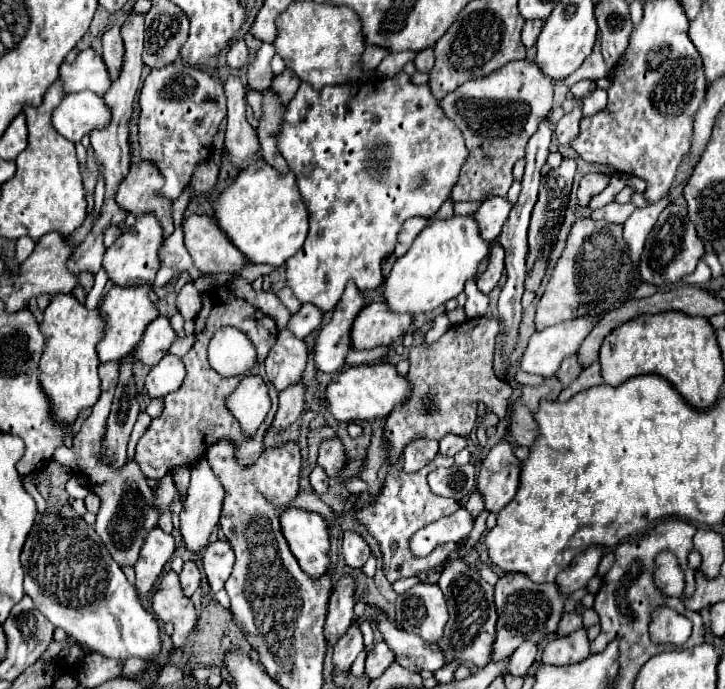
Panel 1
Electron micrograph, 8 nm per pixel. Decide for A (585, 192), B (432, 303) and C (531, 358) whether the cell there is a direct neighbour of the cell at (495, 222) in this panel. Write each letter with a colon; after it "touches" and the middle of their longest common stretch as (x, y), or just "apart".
A: apart
B: touches (478, 230)
C: apart

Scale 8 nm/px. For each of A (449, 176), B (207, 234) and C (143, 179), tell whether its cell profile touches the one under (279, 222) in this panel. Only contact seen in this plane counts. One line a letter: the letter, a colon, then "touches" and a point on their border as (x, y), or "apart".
A: touches (307, 215)
B: touches (229, 239)
C: apart

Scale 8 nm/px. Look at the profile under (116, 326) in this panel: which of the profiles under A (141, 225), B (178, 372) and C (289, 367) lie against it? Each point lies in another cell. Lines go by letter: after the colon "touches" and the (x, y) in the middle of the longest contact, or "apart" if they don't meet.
A: touches (133, 286)
B: apart
C: apart

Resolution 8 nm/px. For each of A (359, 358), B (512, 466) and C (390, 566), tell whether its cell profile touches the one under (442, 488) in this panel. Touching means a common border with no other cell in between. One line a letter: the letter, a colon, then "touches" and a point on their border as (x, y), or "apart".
A: apart
B: touches (476, 478)
C: touches (434, 491)

